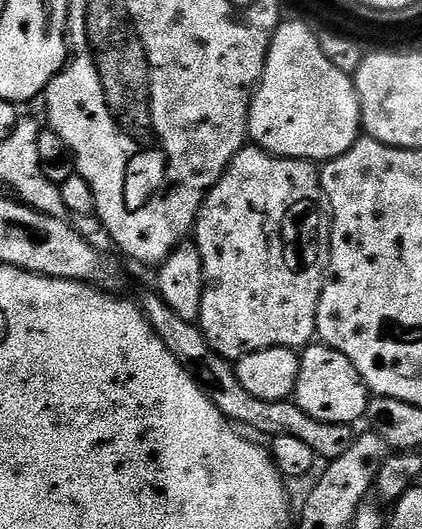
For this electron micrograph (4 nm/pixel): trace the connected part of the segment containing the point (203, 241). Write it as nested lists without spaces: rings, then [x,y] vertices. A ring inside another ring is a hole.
[[[248,144],[230,160],[230,164],[224,170],[224,175],[212,185],[211,190],[204,198],[194,227],[194,241],[196,247],[200,249],[204,265],[204,295],[200,305],[198,325],[200,331],[204,333],[204,341],[214,352],[218,352],[229,360],[235,360],[250,352],[262,352],[266,348],[275,346],[303,348],[317,337],[316,313],[320,303],[320,293],[324,287],[324,276],[328,268],[328,251],[332,233],[330,214],[324,201],[324,191],[320,188],[320,170],[313,163],[305,162],[302,158],[277,158],[276,155],[260,149],[255,144]]]

